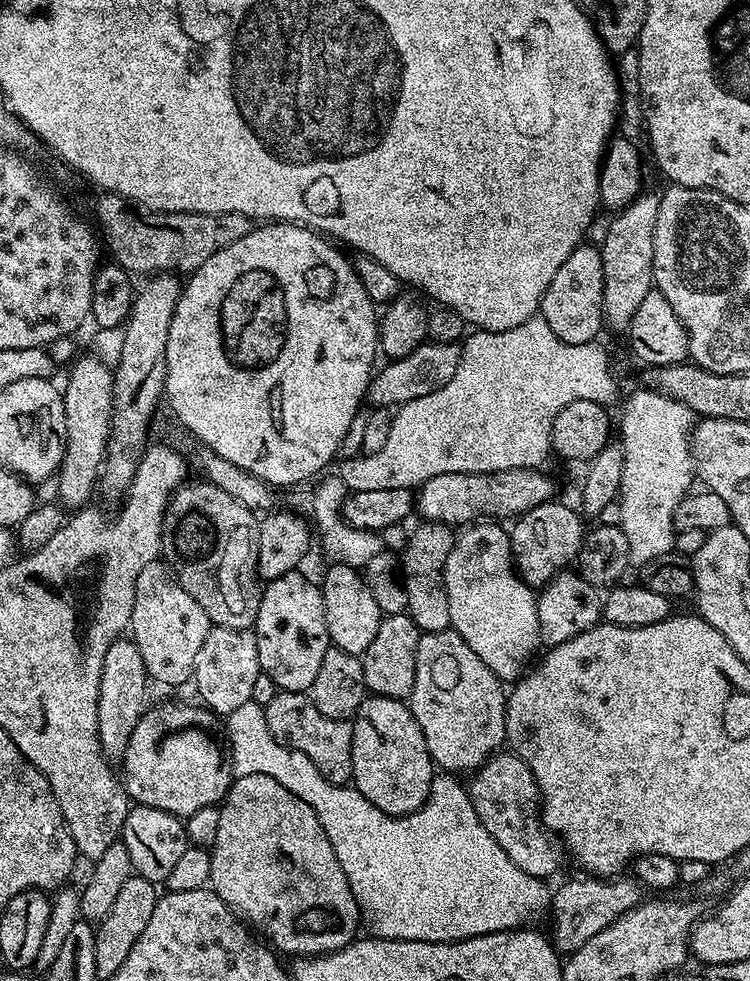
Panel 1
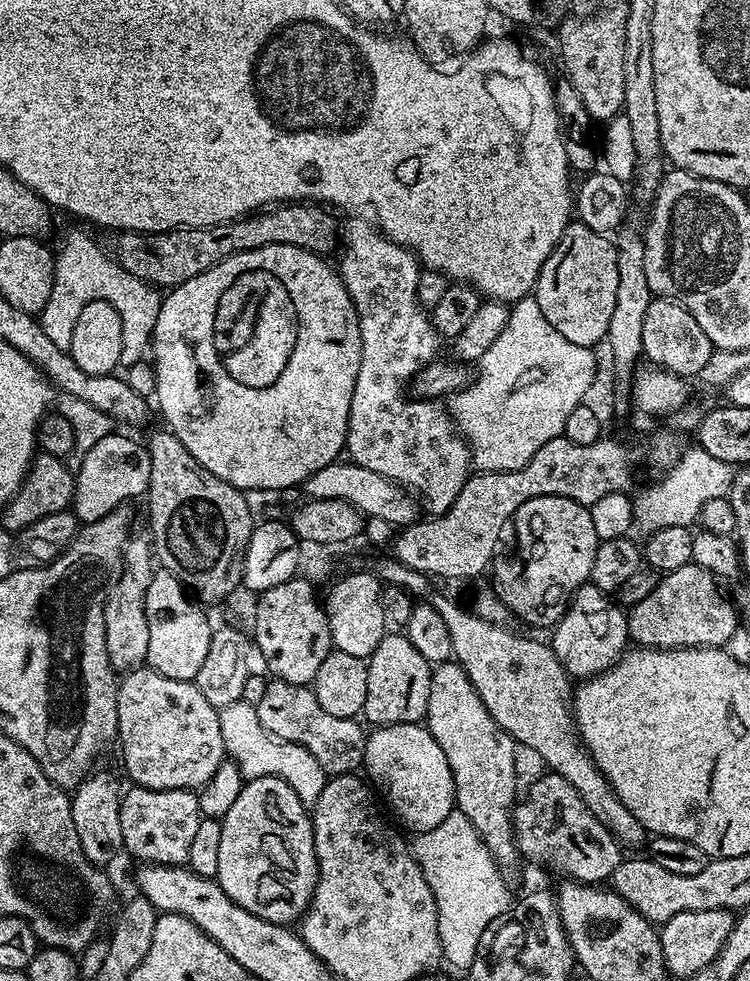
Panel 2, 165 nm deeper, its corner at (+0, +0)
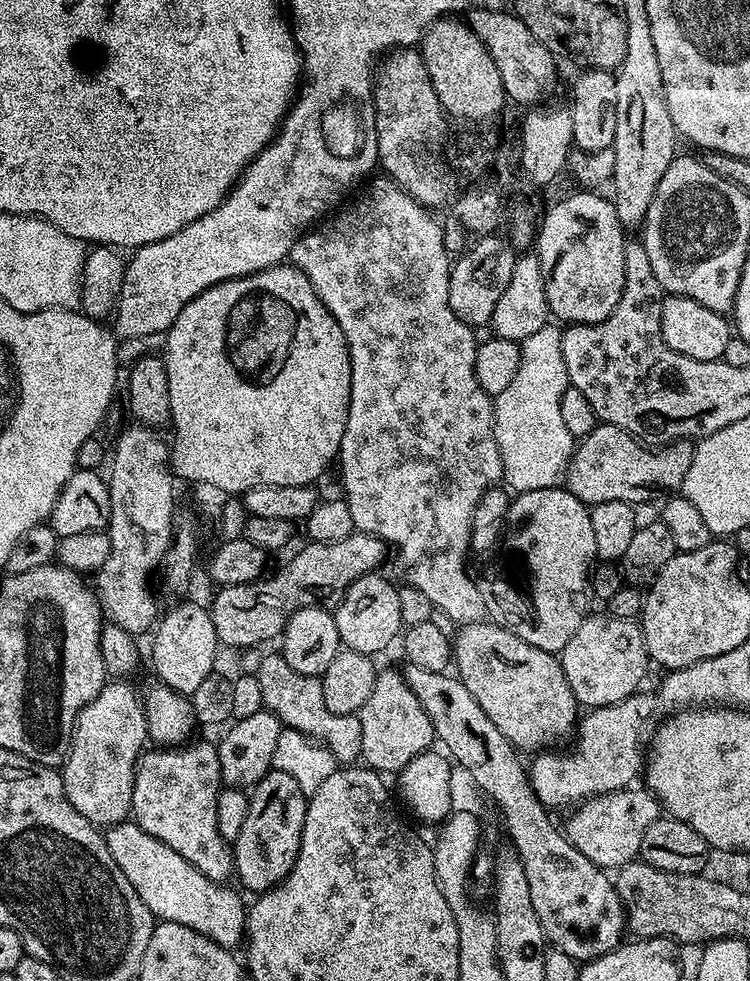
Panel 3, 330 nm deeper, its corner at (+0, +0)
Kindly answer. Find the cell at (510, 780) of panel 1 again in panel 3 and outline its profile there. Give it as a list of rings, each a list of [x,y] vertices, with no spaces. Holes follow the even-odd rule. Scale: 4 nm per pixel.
[[[647,787],[635,788],[593,796],[571,813],[573,816],[569,818],[566,827],[568,841],[600,868],[619,870],[633,863],[640,855],[642,834],[646,834],[650,822],[659,820],[662,815],[659,800]]]

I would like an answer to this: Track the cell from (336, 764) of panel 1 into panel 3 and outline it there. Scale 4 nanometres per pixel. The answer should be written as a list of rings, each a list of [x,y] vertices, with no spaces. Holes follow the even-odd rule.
[[[280,654],[262,657],[260,665],[254,668],[254,675],[258,678],[258,686],[262,686],[264,708],[275,714],[283,727],[298,730],[303,736],[323,744],[341,765],[348,766],[361,759],[364,731],[359,715],[347,716],[330,711],[326,707],[326,698],[322,698],[319,676],[298,674],[298,670],[294,670],[294,666],[285,662]]]

